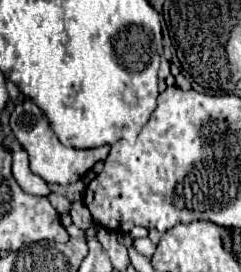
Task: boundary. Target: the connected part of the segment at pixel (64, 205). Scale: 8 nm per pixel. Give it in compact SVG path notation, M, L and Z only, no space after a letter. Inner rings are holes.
M51 193L47 199L49 199L51 205L57 209L59 215L67 215L67 213L69 213L69 209L71 209L71 201L69 201L69 199L65 199L65 197L61 197L61 195L55 195L55 193Z

